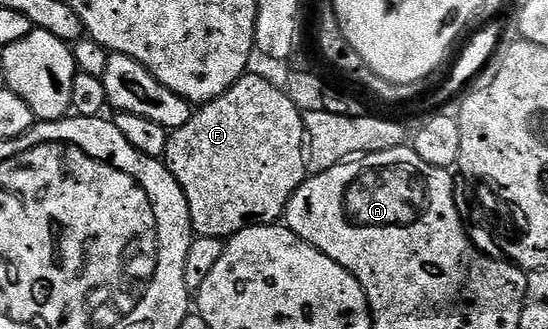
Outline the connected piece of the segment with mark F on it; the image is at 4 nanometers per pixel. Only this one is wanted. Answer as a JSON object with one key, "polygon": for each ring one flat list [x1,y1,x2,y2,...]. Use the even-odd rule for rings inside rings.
{"polygon":[[247,73,238,79,232,89,228,89,228,93,216,97,211,103,201,104,191,114,187,123,170,131,164,162,167,169,173,173,176,181,182,186,182,192,188,201,188,209,190,210,190,226,195,236,216,237,226,241,230,236,240,233,246,227,277,224,285,216,288,201,294,196,296,189,300,189,302,182,308,178,308,140,304,112,294,103,289,90,277,87,272,82,266,81,264,77]]}

